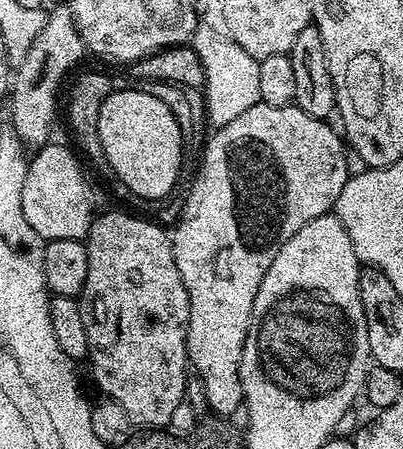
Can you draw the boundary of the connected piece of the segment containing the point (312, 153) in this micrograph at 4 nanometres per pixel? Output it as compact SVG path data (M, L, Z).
M263 102L251 105L251 109L247 109L247 113L239 113L239 117L235 117L235 121L227 121L227 125L216 128L212 133L213 136L208 136L207 142L203 147L203 154L199 160L199 166L197 168L196 176L192 183L188 184L187 190L189 191L185 195L185 204L181 207L181 220L177 223L177 228L172 228L171 238L173 240L173 252L175 253L175 265L179 265L179 277L183 277L183 285L187 289L187 297L189 298L189 324L187 325L187 353L189 358L187 363L192 367L195 372L196 378L201 378L200 390L203 392L204 402L207 404L210 412L217 412L220 415L232 416L234 412L238 410L237 398L241 394L241 350L245 344L245 338L247 337L247 329L249 328L249 322L251 321L251 305L255 305L255 293L259 293L259 281L263 281L263 273L267 273L267 269L271 269L271 261L275 261L275 253L279 253L279 249L283 249L283 245L287 245L287 241L291 241L291 237L295 237L295 233L299 233L299 229L303 229L303 225L307 225L315 217L320 215L330 214L336 208L337 198L339 193L343 193L343 185L348 181L350 177L349 161L347 158L347 147L343 142L342 136L339 134L336 126L332 127L332 122L324 119L316 119L311 117L307 113L303 113L303 109L299 109L296 105L288 105L280 107L279 105L267 105Z

